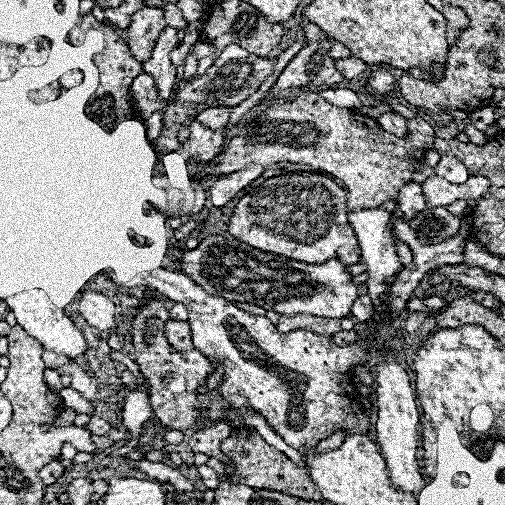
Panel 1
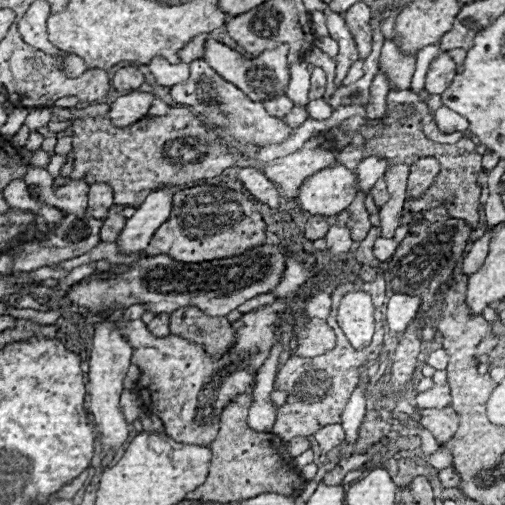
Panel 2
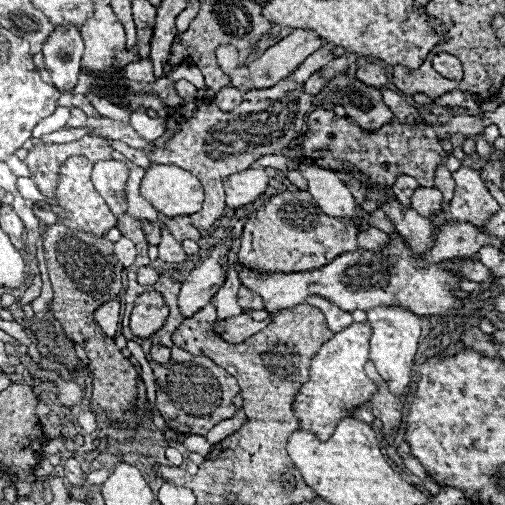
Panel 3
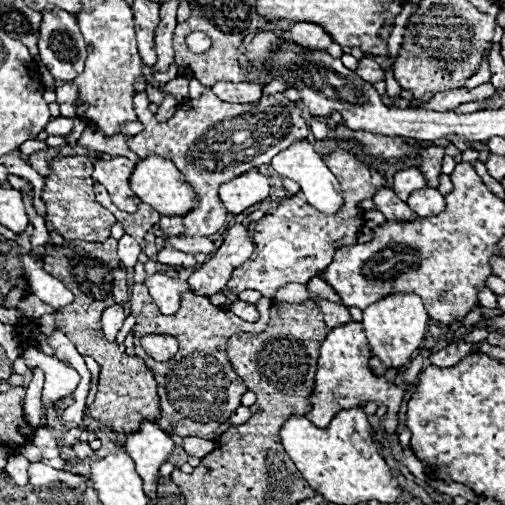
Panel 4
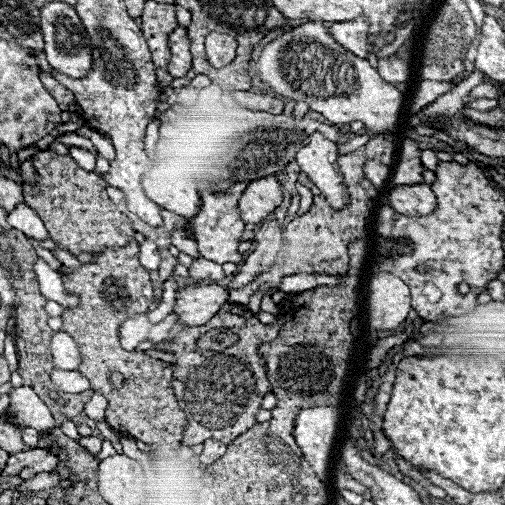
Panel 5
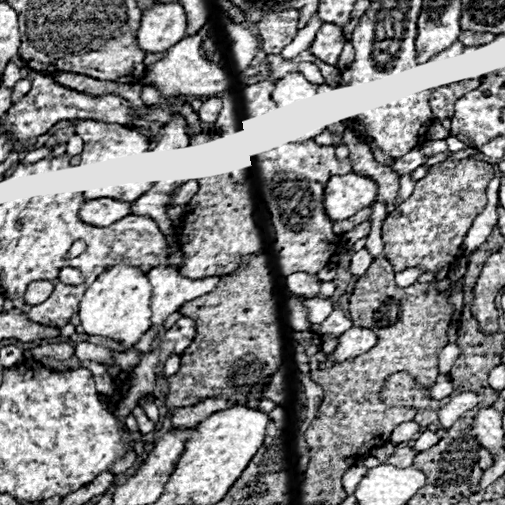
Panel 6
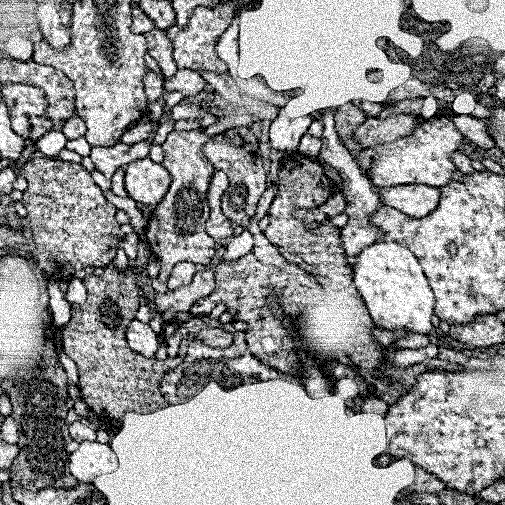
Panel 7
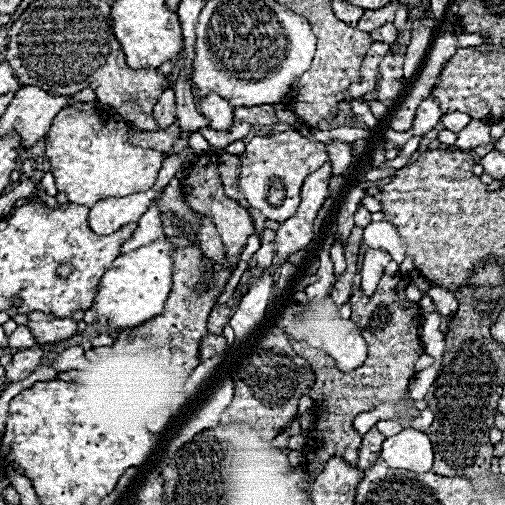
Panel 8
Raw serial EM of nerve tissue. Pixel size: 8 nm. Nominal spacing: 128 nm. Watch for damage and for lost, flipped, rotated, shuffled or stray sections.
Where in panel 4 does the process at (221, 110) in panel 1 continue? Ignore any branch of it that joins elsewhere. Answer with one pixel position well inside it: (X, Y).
(228, 92)

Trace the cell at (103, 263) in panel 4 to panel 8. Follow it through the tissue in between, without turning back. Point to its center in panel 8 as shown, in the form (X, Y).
(390, 325)

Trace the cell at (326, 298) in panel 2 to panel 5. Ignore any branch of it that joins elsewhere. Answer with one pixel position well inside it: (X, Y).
(268, 241)

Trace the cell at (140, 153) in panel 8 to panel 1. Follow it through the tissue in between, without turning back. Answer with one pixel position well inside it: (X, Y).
(410, 199)

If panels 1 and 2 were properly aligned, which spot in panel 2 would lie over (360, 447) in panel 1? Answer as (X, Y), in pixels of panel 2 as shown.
(143, 455)

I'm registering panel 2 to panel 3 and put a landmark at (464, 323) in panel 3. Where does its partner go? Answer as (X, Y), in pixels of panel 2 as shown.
(40, 323)

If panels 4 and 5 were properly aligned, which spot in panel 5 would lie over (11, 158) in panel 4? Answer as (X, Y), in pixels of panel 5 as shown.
(22, 161)

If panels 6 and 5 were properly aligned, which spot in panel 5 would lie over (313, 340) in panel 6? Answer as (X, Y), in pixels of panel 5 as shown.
(191, 331)

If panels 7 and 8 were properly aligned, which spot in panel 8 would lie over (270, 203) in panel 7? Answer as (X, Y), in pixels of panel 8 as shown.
(241, 205)

